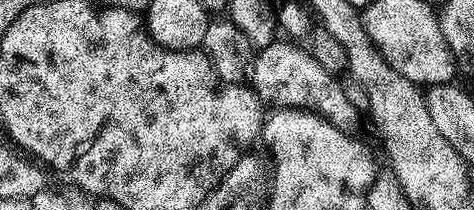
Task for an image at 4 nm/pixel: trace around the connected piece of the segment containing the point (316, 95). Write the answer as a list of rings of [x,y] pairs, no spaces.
[[[277,38],[272,41],[270,46],[259,49],[259,51],[253,55],[250,65],[250,87],[252,91],[256,93],[256,97],[273,109],[315,109],[320,115],[328,117],[333,124],[352,126],[348,124],[352,124],[355,120],[358,120],[358,114],[354,110],[354,106],[350,106],[350,98],[346,98],[343,83],[341,83],[333,73],[322,70],[322,66],[318,66],[318,62],[312,57],[311,51],[309,51],[307,47],[299,48],[296,44],[299,43],[293,42],[288,38]]]

